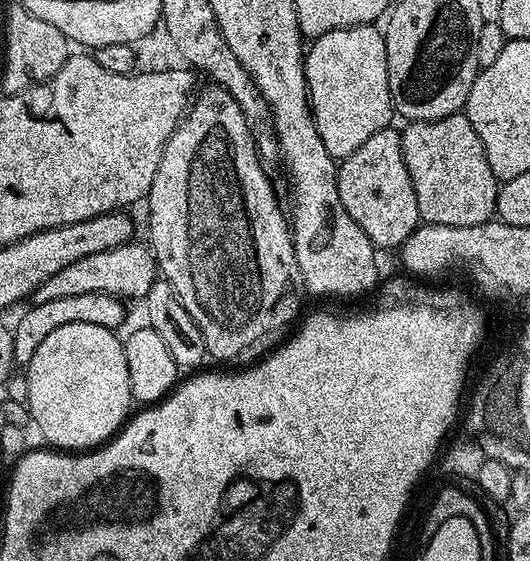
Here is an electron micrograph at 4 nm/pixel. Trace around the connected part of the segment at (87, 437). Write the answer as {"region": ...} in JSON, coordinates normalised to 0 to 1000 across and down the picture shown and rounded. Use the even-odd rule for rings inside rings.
{"region":[[[117,578],[94,592],[49,647],[57,706],[49,718],[64,759],[83,772],[85,790],[121,806],[158,806],[202,790],[236,758],[242,729],[253,724],[245,699],[245,656],[238,656],[238,627],[228,597],[185,578]]]}

